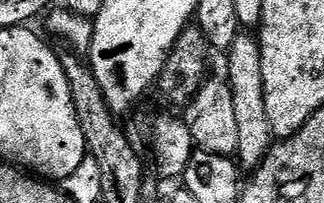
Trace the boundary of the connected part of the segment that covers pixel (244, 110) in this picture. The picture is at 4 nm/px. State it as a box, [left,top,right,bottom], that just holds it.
[226,32,274,171]

